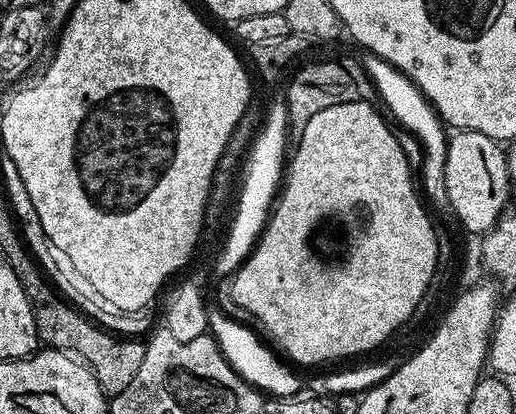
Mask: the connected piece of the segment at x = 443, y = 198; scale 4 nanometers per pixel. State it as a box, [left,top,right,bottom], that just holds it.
[363,55,449,210]

